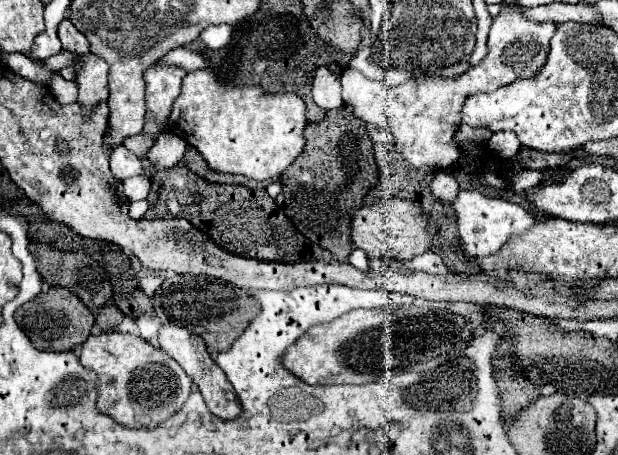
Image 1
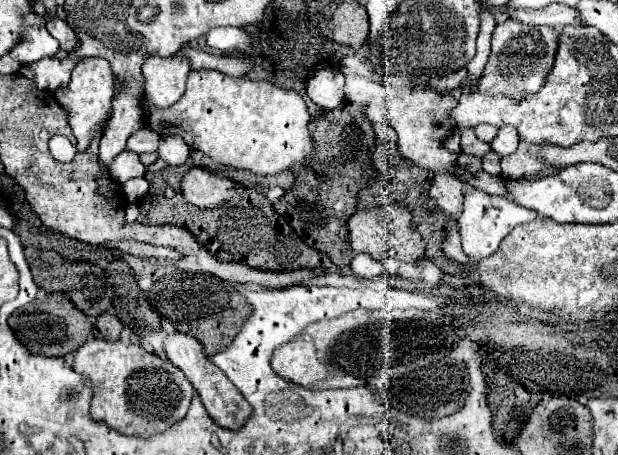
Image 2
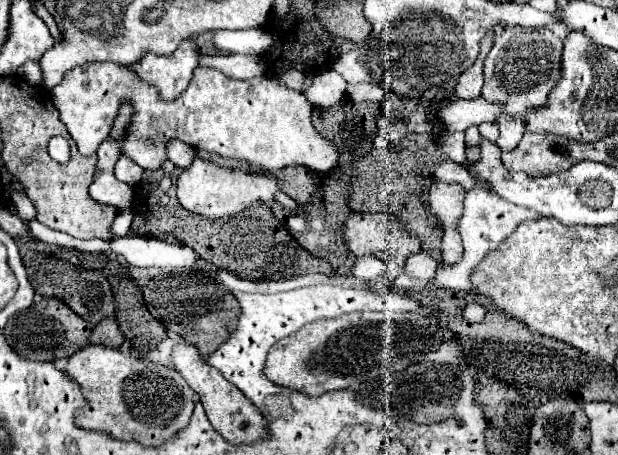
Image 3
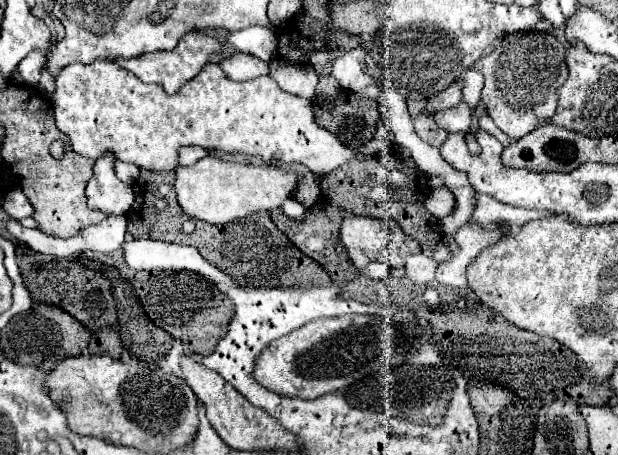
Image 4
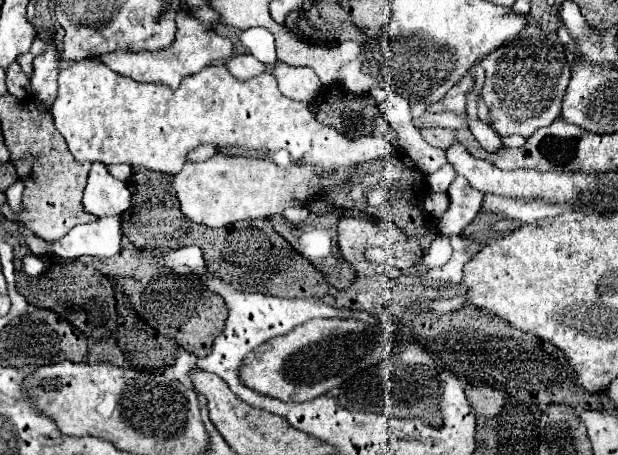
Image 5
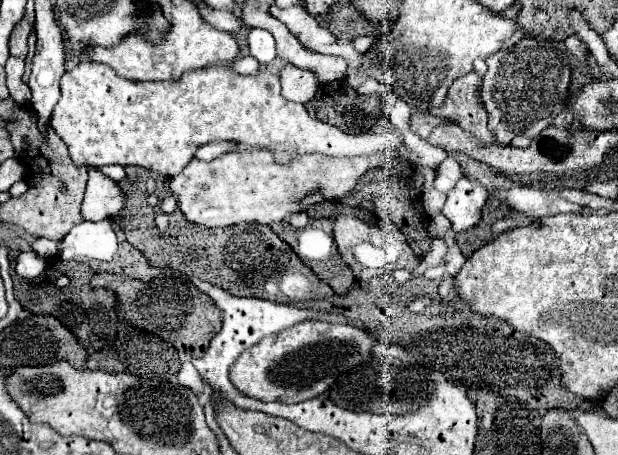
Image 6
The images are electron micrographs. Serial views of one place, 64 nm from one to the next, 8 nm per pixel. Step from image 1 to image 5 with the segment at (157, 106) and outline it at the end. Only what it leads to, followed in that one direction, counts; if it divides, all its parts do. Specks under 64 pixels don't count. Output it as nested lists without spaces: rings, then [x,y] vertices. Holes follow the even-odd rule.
[[[178,10],[176,40],[170,44],[170,48],[156,50],[156,52],[120,50],[120,52],[104,54],[104,56],[100,56],[100,60],[104,64],[108,64],[114,72],[118,72],[120,76],[130,76],[136,82],[160,82],[170,88],[178,88],[182,78],[186,78],[194,72],[200,72],[204,66],[210,66],[216,60],[228,60],[232,54],[234,54],[232,40],[228,40],[228,38],[216,34],[214,30],[210,30],[208,26],[204,26],[200,20],[196,20],[192,16],[192,12]]]

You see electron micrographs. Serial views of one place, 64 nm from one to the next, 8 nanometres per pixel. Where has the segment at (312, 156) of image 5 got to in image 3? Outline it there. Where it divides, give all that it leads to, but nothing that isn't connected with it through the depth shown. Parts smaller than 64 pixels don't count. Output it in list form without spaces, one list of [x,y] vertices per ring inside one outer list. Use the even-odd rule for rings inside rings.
[[[92,62],[72,68],[52,90],[52,102],[68,134],[76,142],[78,152],[84,156],[94,154],[110,136],[120,104],[130,104],[134,112],[126,126],[122,154],[144,170],[158,170],[164,164],[170,140],[180,140],[224,158],[258,164],[270,174],[292,164],[302,164],[316,172],[328,172],[338,164],[340,156],[334,144],[312,126],[312,104],[306,96],[288,90],[276,78],[268,76],[232,80],[220,70],[196,68],[186,92],[174,102],[164,102],[156,88],[144,84],[144,80],[140,80],[130,68],[112,62]],[[146,138],[152,140],[150,146],[146,146]]]

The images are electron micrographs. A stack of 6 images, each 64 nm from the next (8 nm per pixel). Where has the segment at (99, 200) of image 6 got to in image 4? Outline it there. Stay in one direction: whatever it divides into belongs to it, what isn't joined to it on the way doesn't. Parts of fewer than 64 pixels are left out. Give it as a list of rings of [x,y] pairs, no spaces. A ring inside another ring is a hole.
[[[102,156],[94,164],[94,174],[86,186],[86,200],[92,210],[104,214],[126,214],[134,202],[130,184],[124,184],[114,174],[114,158]]]

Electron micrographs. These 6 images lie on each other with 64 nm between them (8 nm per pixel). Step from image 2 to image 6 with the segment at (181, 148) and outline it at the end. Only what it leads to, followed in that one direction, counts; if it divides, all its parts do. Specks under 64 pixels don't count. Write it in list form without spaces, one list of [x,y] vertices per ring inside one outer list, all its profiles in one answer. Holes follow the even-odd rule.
[[[210,142],[210,144],[202,146],[202,148],[198,148],[200,152],[196,152],[196,158],[198,160],[214,160],[220,154],[226,154],[226,152],[234,150],[233,145],[234,142]]]

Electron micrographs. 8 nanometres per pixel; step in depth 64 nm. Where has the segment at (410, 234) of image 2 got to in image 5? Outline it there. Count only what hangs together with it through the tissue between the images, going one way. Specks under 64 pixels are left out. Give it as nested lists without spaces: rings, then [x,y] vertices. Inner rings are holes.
[[[342,216],[338,222],[338,246],[358,276],[374,276],[378,266],[396,266],[400,270],[408,270],[422,256],[414,238],[408,238],[396,224],[374,224],[366,218],[352,216]]]

